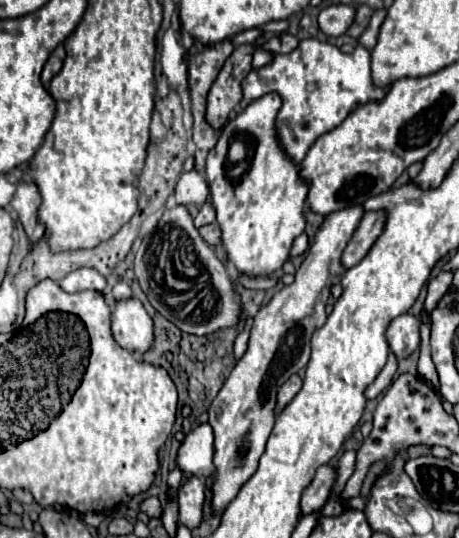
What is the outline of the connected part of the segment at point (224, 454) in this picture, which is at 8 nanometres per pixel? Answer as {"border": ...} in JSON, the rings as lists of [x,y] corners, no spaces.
{"border":[[[351,205],[345,207],[341,211],[333,211],[325,217],[325,221],[319,225],[315,239],[309,247],[309,253],[305,255],[301,267],[295,273],[295,281],[291,285],[285,285],[279,293],[273,295],[273,299],[259,309],[259,313],[253,317],[253,327],[251,327],[251,335],[249,335],[249,343],[247,343],[247,351],[245,355],[237,361],[235,369],[231,371],[229,379],[225,381],[223,389],[219,391],[219,395],[213,399],[211,407],[209,407],[209,425],[213,429],[215,435],[215,475],[213,475],[213,487],[211,487],[211,507],[213,507],[213,515],[219,515],[231,501],[231,497],[235,497],[235,493],[243,487],[243,483],[255,473],[257,465],[259,465],[259,457],[263,455],[267,437],[273,429],[275,423],[275,407],[277,407],[277,389],[295,373],[299,373],[301,369],[305,369],[307,361],[309,361],[309,341],[315,329],[319,329],[319,325],[323,325],[323,321],[327,319],[327,297],[331,295],[331,285],[339,283],[339,275],[345,271],[341,267],[341,253],[345,249],[345,245],[349,243],[353,231],[359,227],[361,217],[363,217],[365,209],[363,205]]]}

